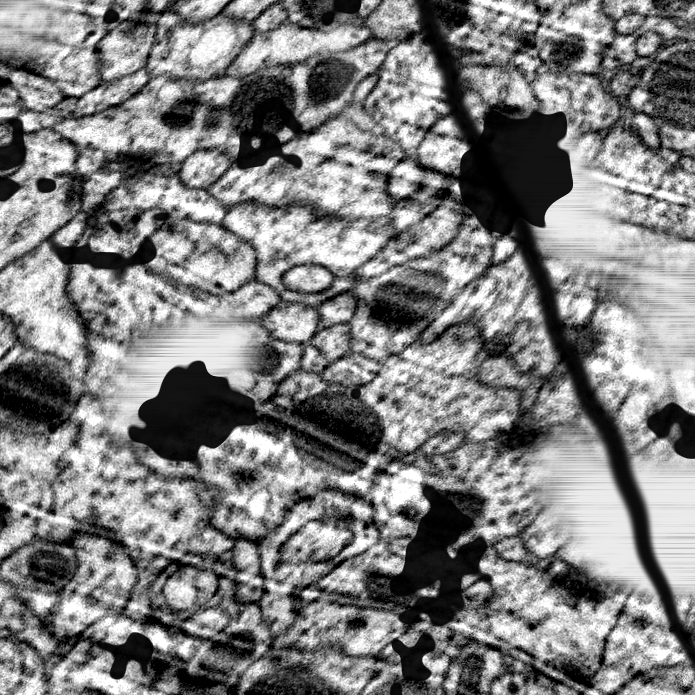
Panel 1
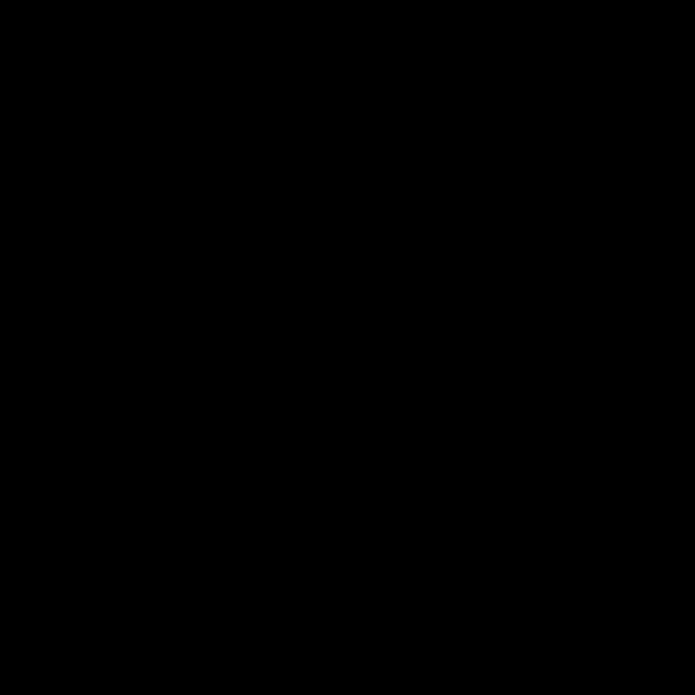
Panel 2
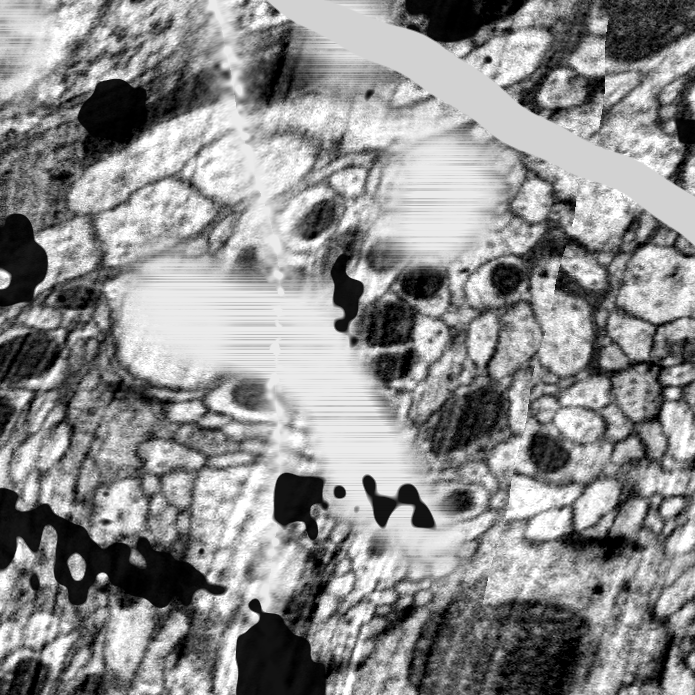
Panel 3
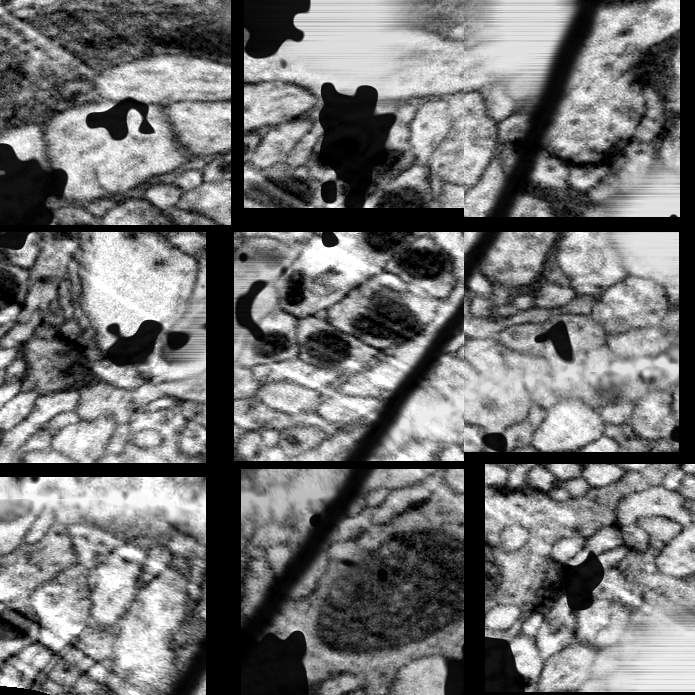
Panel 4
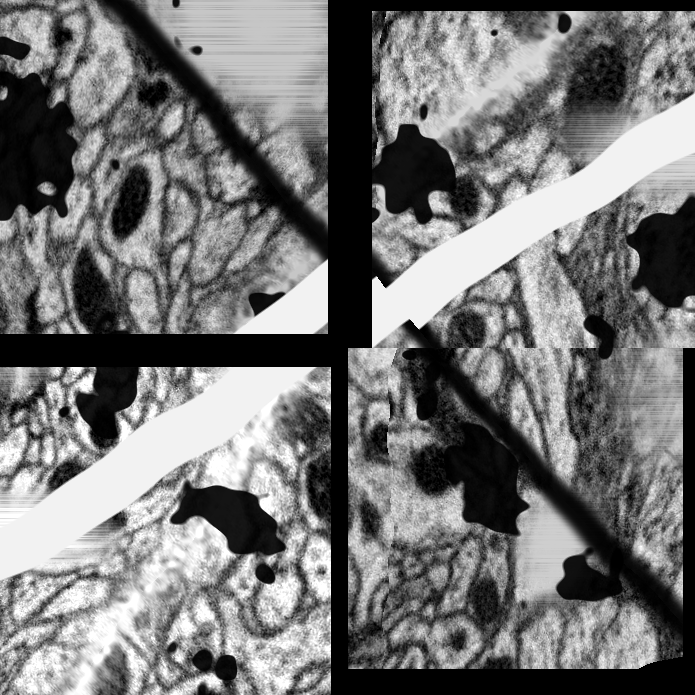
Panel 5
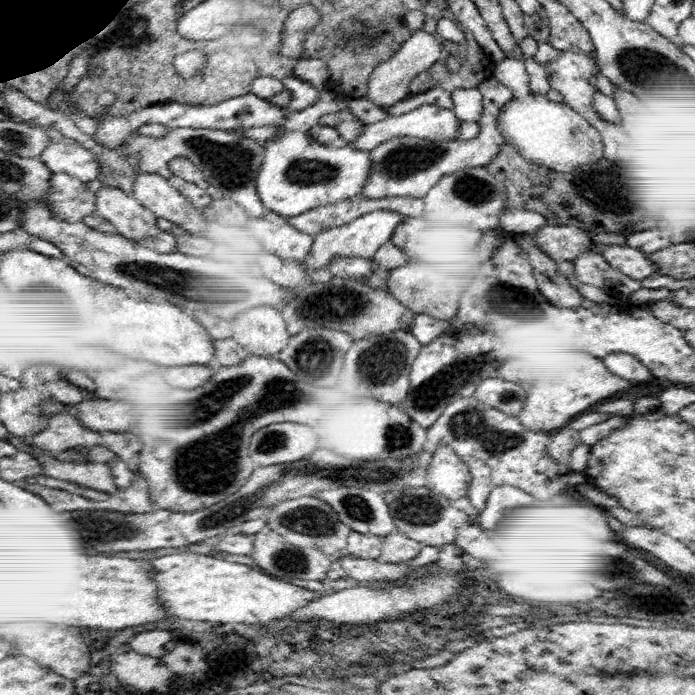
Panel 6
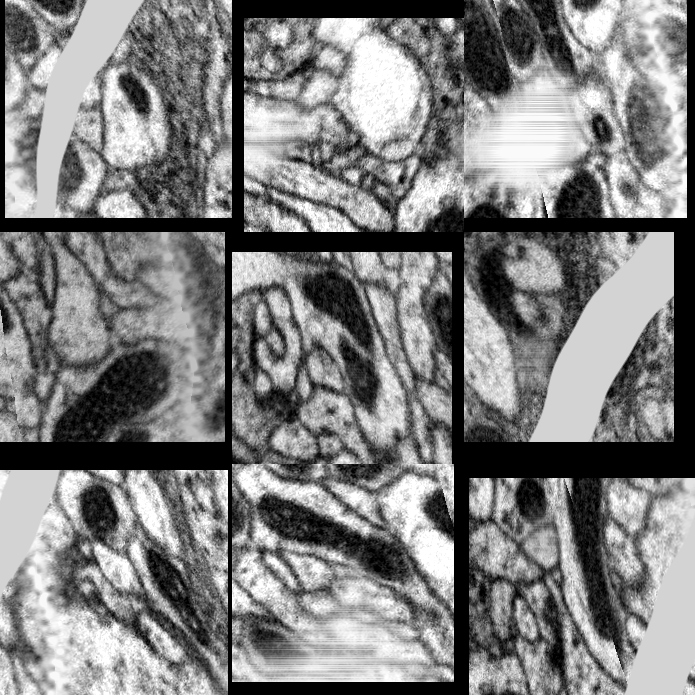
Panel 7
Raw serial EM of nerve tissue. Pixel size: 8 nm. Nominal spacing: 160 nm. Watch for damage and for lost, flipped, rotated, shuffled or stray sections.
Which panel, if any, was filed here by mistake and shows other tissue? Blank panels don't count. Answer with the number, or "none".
1

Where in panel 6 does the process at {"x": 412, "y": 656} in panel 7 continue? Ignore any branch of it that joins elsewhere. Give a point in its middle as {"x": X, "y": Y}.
{"x": 153, "y": 191}

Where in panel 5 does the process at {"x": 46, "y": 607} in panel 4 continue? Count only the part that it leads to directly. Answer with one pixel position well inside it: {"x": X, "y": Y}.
{"x": 41, "y": 671}

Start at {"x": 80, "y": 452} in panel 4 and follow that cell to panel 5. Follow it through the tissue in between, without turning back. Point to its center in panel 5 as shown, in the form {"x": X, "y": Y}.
{"x": 319, "y": 636}

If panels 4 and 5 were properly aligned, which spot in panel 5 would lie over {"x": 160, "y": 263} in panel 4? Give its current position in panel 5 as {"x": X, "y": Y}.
{"x": 439, "y": 465}

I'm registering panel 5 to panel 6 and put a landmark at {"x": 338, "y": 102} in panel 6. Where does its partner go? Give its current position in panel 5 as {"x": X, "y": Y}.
{"x": 40, "y": 386}

